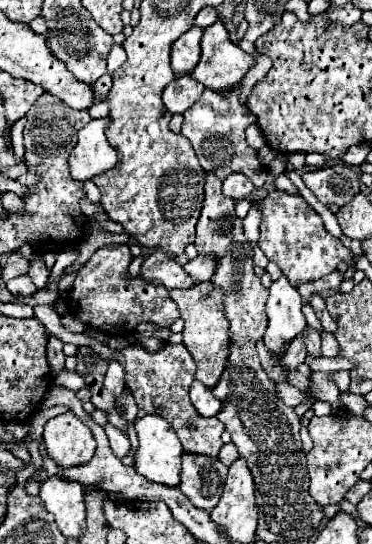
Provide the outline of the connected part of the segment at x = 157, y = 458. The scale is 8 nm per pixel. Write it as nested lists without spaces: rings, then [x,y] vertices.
[[[146,414],[142,418],[134,420],[134,430],[138,436],[138,450],[136,450],[136,470],[144,478],[166,484],[166,486],[178,486],[180,482],[180,462],[182,462],[182,444],[178,442],[178,436],[174,428],[158,418],[158,414]]]

